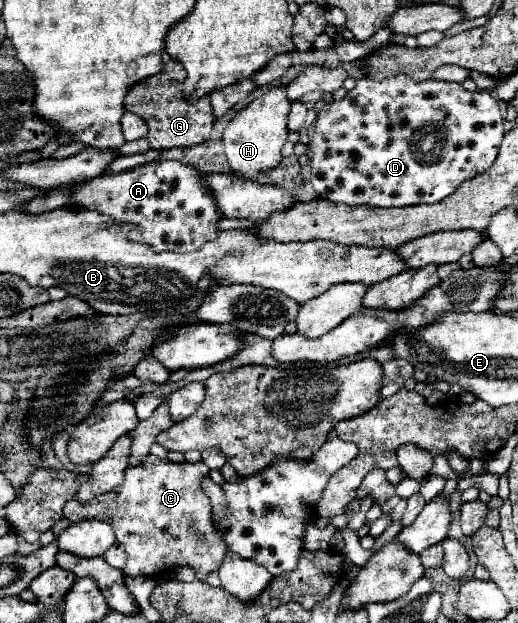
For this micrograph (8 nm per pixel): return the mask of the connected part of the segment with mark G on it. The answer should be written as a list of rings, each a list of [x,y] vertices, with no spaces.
[[[164,51],[164,67],[158,75],[148,77],[132,89],[128,89],[124,99],[124,109],[140,115],[148,125],[148,143],[152,149],[170,149],[170,147],[192,147],[198,143],[204,143],[210,137],[212,125],[214,125],[214,113],[210,105],[210,97],[200,97],[196,105],[188,105],[184,97],[180,97],[180,89],[184,89],[184,69],[168,57]]]

